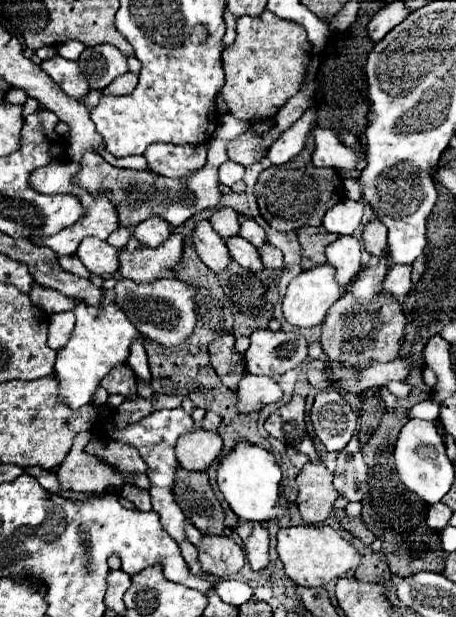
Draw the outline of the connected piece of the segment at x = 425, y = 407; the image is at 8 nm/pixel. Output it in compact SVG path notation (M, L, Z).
M422 400L410 408L410 418L422 418L422 420L436 420L440 414L440 404L436 400Z

